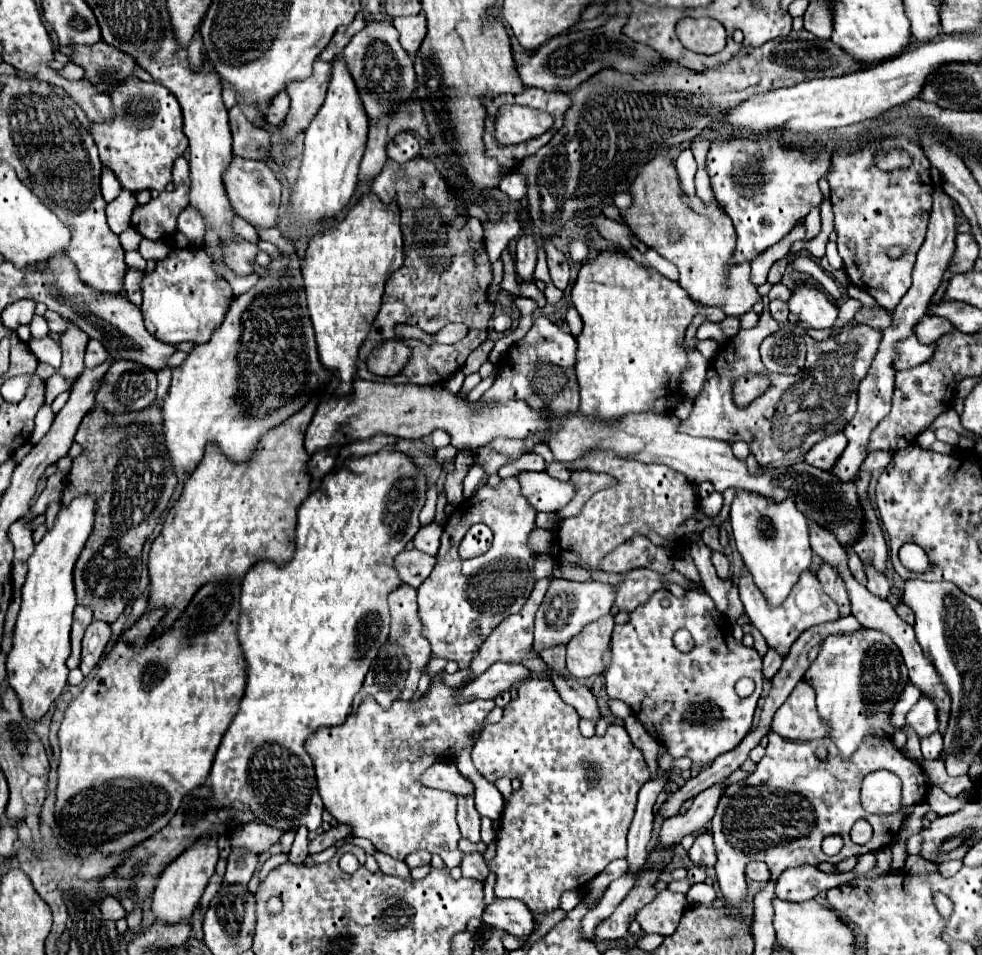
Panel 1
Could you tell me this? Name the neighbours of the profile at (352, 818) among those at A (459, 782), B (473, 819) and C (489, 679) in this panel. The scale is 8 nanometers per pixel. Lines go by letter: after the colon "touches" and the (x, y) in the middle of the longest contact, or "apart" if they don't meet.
A: touches (435, 787)
B: touches (456, 818)
C: touches (471, 701)

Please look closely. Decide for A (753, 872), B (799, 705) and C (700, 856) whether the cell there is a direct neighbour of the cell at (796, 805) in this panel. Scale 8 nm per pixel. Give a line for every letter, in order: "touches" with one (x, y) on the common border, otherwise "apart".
A: touches (750, 862)
B: touches (792, 739)
C: touches (714, 849)

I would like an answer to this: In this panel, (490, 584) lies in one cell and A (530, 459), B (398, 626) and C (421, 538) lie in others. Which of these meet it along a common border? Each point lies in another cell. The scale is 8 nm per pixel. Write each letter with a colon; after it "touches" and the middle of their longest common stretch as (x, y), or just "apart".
A: touches (509, 476)
B: touches (421, 624)
C: touches (440, 540)

